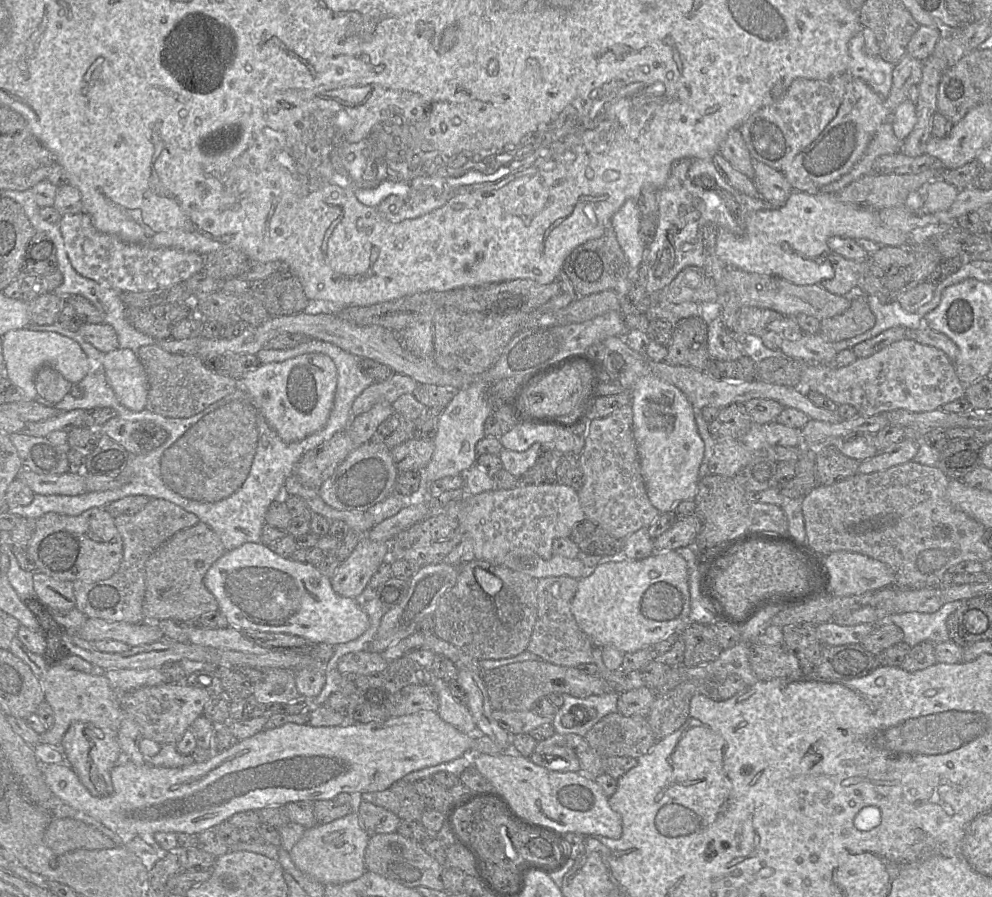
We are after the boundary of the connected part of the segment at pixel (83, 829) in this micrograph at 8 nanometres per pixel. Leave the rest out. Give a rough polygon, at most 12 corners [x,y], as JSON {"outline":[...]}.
{"outline":[[57,819],[44,833],[56,855],[117,847],[97,828]]}

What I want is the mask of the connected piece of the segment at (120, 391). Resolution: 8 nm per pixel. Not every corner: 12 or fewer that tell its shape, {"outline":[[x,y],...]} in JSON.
{"outline":[[137,354],[104,355],[107,382],[129,410],[144,410],[148,378]]}

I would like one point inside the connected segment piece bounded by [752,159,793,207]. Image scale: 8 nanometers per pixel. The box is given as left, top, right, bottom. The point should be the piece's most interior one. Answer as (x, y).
(772, 185)

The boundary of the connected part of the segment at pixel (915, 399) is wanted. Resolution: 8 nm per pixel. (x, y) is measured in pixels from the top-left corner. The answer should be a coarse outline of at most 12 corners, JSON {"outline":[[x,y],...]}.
{"outline":[[910,338],[800,387],[862,416],[964,397],[953,361]]}

